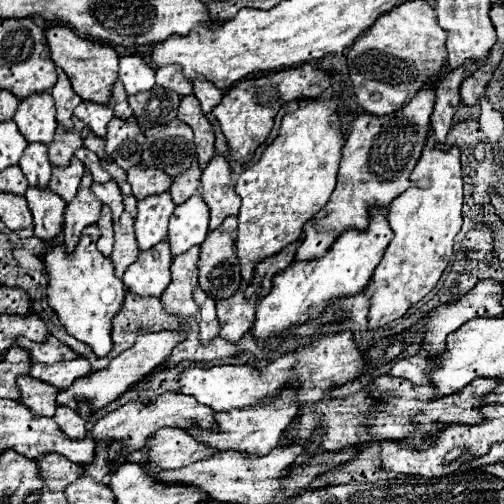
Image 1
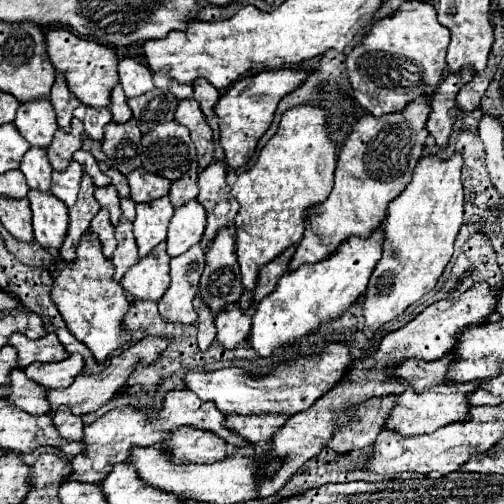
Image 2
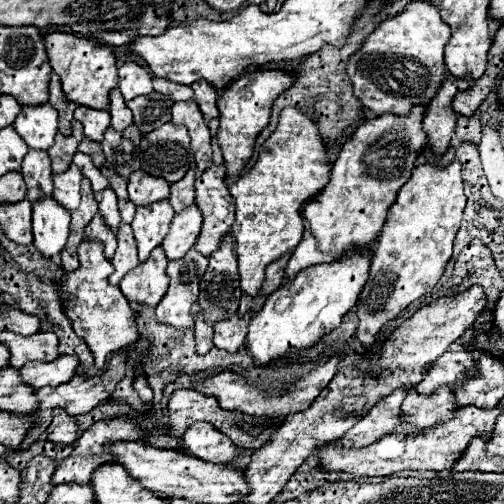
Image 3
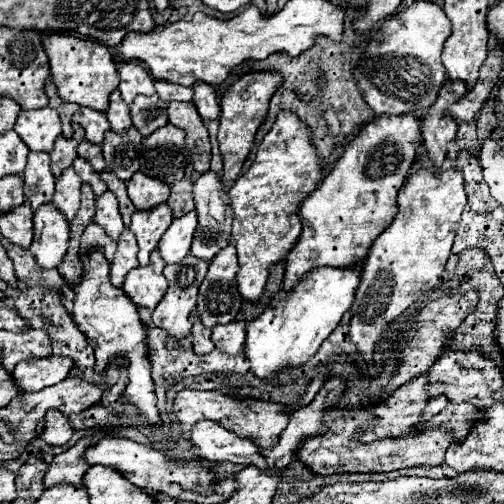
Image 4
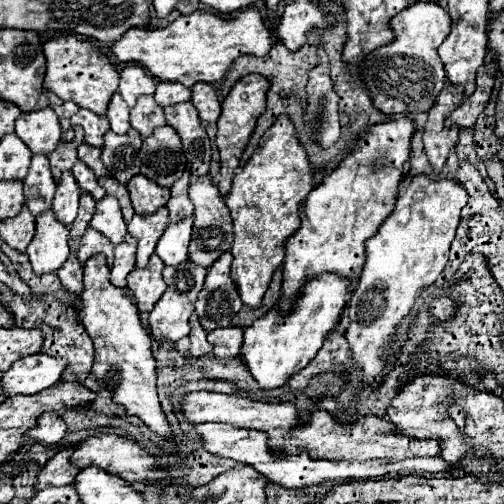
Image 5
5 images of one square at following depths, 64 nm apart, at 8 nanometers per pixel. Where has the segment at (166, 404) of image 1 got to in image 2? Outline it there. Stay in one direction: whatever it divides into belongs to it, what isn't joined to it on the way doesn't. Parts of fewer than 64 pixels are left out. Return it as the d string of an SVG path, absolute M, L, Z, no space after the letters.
M172 390L164 396L162 400L162 408L156 416L144 416L144 412L136 410L134 406L122 406L122 408L114 408L110 412L106 412L102 418L98 418L94 424L84 428L84 446L86 446L86 454L76 456L70 464L74 468L72 476L68 480L78 480L78 482L90 482L90 484L100 484L104 480L104 476L108 476L108 472L124 462L128 458L128 454L132 452L132 448L136 446L154 446L160 438L164 438L164 434L168 434L172 428L176 426L190 426L190 428L198 428L198 430L208 430L214 432L216 436L224 438L228 444L232 446L250 446L248 442L244 442L240 436L236 436L234 432L226 430L224 424L224 414L220 414L220 410L214 404L202 402L200 398L196 398L194 392L188 390Z

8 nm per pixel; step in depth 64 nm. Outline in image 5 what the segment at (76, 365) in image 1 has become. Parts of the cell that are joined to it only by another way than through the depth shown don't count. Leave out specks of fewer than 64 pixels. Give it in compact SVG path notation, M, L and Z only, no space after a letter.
M32 354L16 360L2 378L2 388L8 396L36 394L60 382L68 362L64 358L52 358L46 354Z

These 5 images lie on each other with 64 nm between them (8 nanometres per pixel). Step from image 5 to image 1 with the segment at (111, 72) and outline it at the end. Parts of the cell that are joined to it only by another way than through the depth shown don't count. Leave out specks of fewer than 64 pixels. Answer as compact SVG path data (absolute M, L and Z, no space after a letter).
M68 26L48 28L46 40L50 46L52 60L56 62L56 66L60 66L68 74L74 92L82 100L96 102L96 104L108 104L112 84L118 80L118 54L116 54L116 50L110 48L110 44L80 38Z

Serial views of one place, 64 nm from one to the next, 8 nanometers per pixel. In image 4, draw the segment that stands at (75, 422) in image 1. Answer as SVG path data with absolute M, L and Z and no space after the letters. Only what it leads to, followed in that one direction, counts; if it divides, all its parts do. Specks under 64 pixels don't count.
M48 410L46 428L40 432L40 438L46 444L62 446L62 444L66 444L72 438L72 434L74 434L74 428L68 422L68 418L62 412L58 412L58 410Z

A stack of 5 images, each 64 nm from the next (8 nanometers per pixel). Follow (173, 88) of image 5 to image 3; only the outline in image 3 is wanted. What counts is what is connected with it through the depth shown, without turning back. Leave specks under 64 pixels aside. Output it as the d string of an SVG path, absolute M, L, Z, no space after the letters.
M154 78L154 90L172 98L172 100L190 100L194 96L192 88L190 86L184 86L184 84L176 84L172 80L166 80L166 78Z

